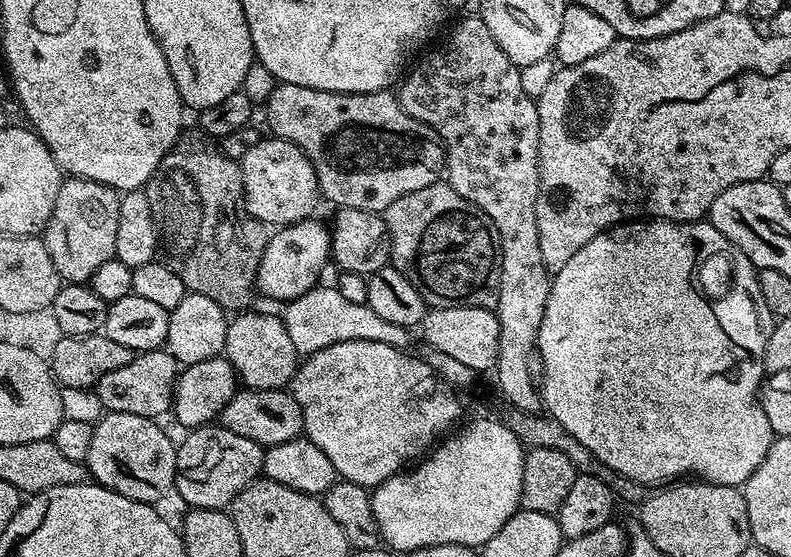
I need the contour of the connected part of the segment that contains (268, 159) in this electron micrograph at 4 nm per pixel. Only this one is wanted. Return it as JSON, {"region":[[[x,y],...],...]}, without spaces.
{"region":[[[262,138],[238,161],[242,170],[242,182],[244,183],[244,201],[251,216],[262,221],[265,226],[283,226],[297,224],[299,220],[307,220],[319,204],[322,204],[318,178],[314,174],[314,166],[298,146],[279,138]]]}

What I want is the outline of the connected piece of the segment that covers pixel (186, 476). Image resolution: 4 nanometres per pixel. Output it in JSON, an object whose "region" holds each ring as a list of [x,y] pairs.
{"region":[[[219,426],[193,428],[185,436],[188,437],[175,445],[177,470],[174,487],[175,495],[180,495],[185,500],[185,505],[193,508],[227,509],[236,495],[261,475],[265,449],[254,442],[250,442],[250,438],[242,438],[240,435]]]}

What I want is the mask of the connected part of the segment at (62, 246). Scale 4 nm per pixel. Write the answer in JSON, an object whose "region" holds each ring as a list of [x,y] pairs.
{"region":[[[81,176],[65,179],[58,190],[58,198],[54,198],[54,210],[44,228],[42,239],[50,254],[50,262],[54,262],[54,270],[58,270],[61,281],[82,284],[91,281],[94,270],[102,266],[102,262],[110,262],[115,257],[114,237],[118,234],[118,206],[120,196],[117,189],[106,186],[102,182],[84,180]]]}

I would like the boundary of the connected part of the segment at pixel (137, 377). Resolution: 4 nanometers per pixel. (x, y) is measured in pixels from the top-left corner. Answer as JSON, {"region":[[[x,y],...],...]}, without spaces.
{"region":[[[155,348],[152,352],[133,355],[126,366],[110,370],[110,374],[96,383],[94,395],[105,413],[142,415],[150,420],[160,418],[172,407],[172,395],[176,389],[176,378],[182,371],[173,356],[164,348]]]}

